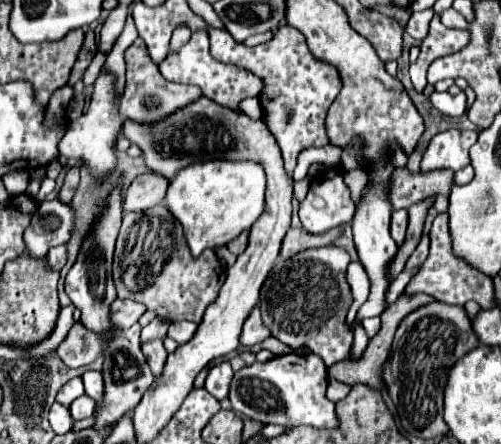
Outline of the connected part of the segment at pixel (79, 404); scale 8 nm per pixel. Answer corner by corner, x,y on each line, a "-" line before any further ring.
81,395
79,399
75,399
69,407
73,419
85,419
85,417
91,417
93,411
95,411
95,401
87,395

